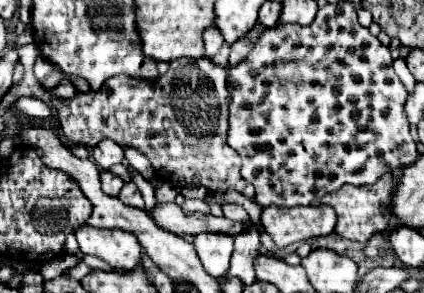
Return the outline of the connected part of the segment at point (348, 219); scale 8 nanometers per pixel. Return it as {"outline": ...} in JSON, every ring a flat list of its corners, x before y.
{"outline":[[386,173,374,185,362,185,362,187,342,185,342,189,322,197,322,203,328,203,330,207,334,207,334,211,338,215,338,223,336,223,334,231,340,237,358,241,358,243,366,243,374,233,382,233,388,227,390,209,386,209,386,207,390,203,392,191,394,191,394,177,392,177,392,173]]}

